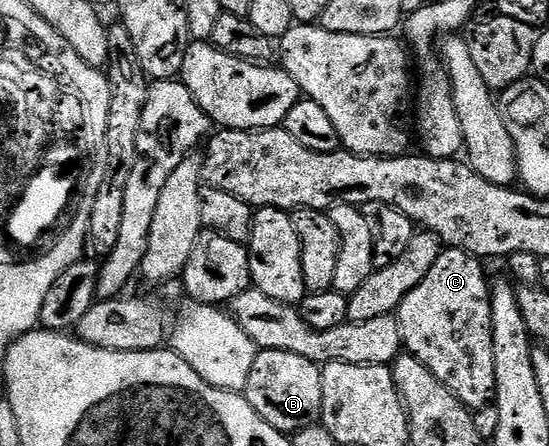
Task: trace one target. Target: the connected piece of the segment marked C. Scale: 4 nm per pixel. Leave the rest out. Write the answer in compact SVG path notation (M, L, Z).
M449 247L442 250L439 261L431 265L431 273L403 297L401 306L395 312L395 318L401 326L403 347L408 354L415 356L459 401L470 411L476 413L490 406L496 400L495 385L495 349L493 348L493 296L491 294L491 279L485 276L482 260L467 253L459 247Z

